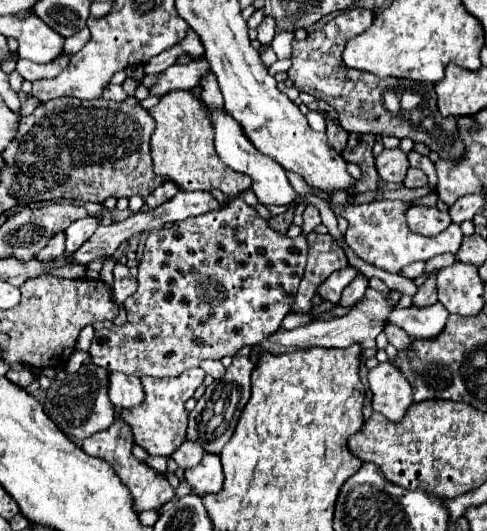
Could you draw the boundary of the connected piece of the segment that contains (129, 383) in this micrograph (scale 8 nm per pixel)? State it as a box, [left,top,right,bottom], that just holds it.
[108,373,144,409]

